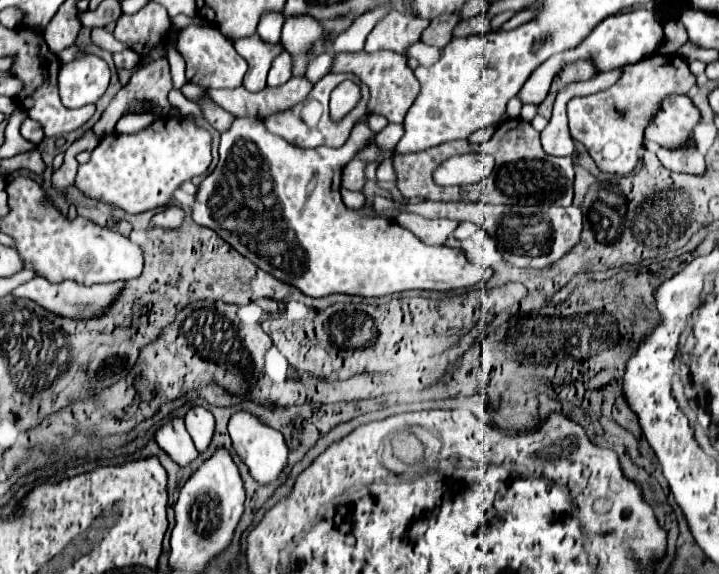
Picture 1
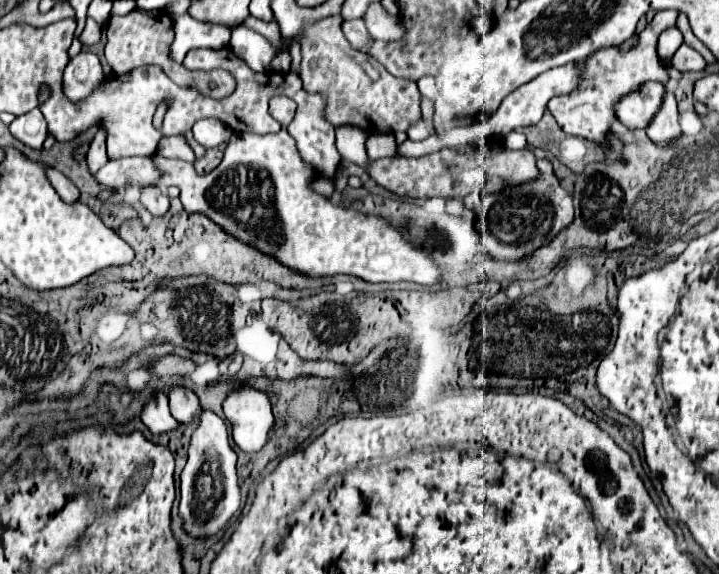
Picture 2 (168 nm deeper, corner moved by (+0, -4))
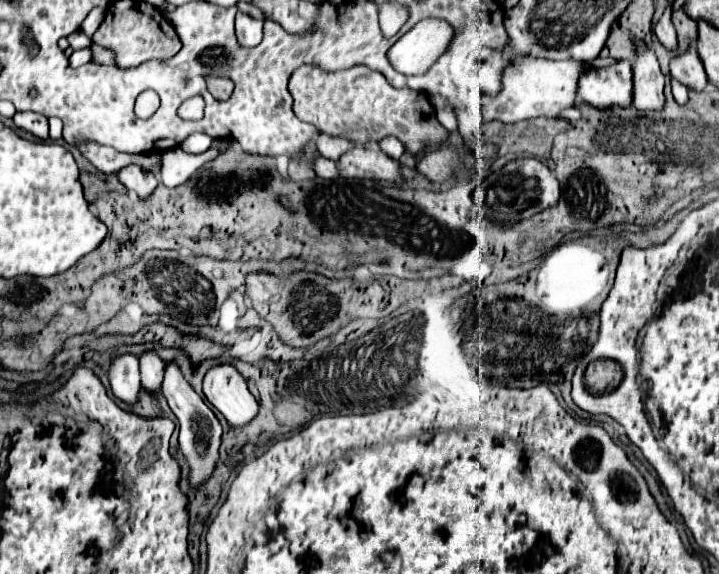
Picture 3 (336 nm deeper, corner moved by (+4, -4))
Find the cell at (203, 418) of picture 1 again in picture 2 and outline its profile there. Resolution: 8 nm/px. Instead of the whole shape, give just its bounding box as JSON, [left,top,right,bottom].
[169,386,201,424]

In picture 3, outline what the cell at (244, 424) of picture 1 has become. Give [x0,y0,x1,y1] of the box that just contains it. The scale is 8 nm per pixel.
[203,364,259,426]

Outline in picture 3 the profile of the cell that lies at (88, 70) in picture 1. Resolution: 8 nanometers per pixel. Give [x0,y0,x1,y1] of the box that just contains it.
[69,48,91,68]

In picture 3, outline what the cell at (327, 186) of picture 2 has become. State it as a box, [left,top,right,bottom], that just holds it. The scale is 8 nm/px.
[159,138,229,188]

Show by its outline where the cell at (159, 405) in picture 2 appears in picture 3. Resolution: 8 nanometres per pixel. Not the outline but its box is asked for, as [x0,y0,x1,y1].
[107,354,143,402]

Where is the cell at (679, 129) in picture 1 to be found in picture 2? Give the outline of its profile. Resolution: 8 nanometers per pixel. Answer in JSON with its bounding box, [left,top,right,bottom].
[617,82,665,130]

